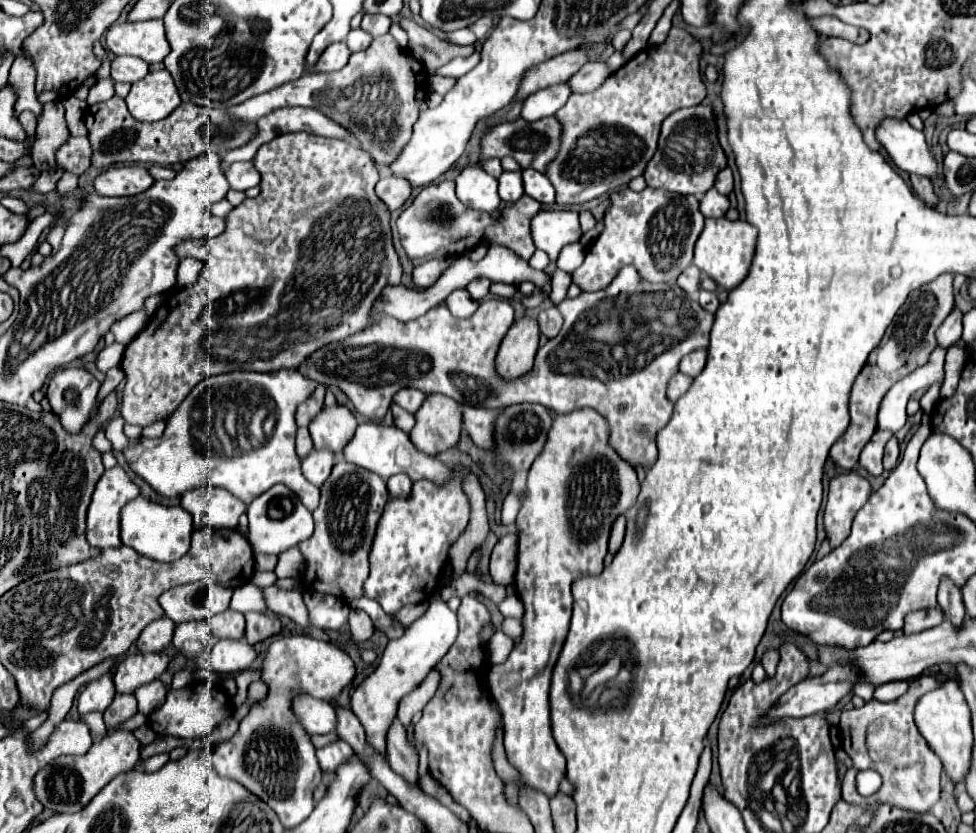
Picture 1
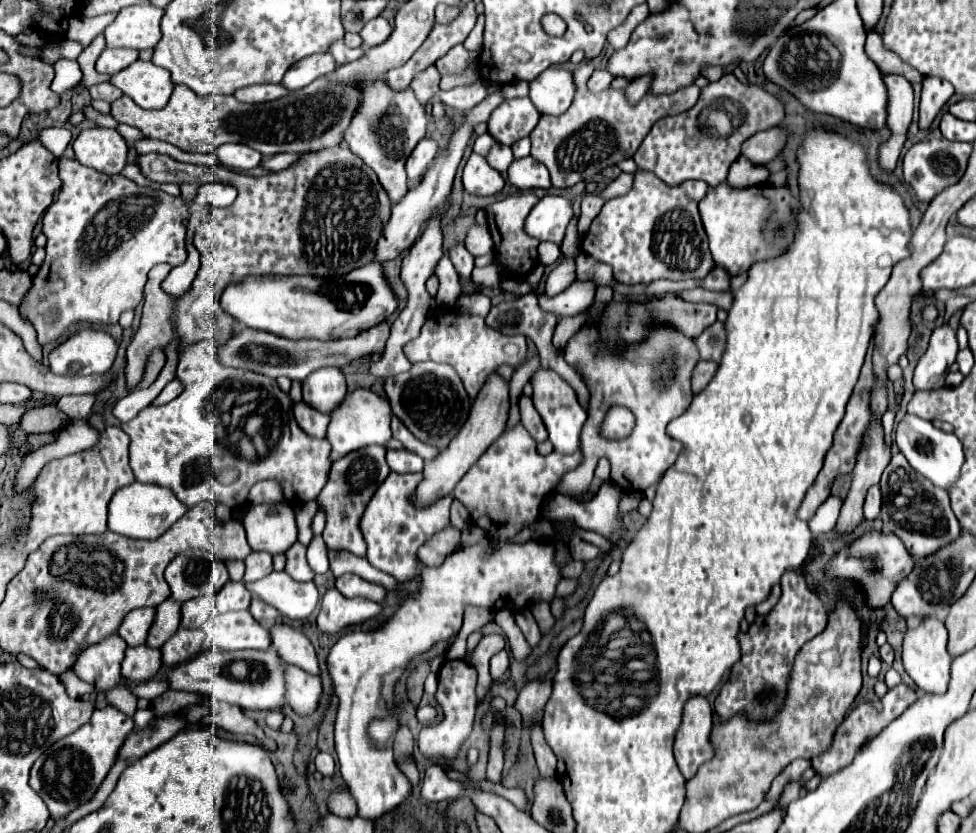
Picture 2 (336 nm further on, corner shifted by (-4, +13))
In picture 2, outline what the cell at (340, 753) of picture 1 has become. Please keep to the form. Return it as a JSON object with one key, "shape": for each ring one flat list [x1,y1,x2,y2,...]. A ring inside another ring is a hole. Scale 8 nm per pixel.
{"shape":[[284,665,284,681,288,685,288,703,300,715,310,715,318,707,322,685,318,675,308,675,296,665]]}

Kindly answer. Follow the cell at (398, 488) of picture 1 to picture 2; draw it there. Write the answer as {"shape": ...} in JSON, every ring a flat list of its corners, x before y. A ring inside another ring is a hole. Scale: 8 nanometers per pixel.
{"shape":[[388,449,386,453,386,459,388,459,388,465,392,471,396,473,410,473,410,471,422,471,424,467,424,461,422,457,418,457,416,453,410,453,406,449]]}

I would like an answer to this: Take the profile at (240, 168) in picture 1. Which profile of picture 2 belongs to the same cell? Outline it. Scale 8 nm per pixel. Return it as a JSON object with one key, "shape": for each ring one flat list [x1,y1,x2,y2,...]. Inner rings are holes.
{"shape":[[224,143,216,149,216,153,224,167,230,167,236,171,254,169,262,161,262,155,256,149,252,149,248,145,240,145,240,143]]}

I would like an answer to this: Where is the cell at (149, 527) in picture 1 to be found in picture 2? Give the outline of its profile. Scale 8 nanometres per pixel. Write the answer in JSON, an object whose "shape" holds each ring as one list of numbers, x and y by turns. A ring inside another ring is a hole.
{"shape":[[134,481,128,487,122,487,114,493,108,503,108,529,130,539,158,539,170,525,174,525,186,513,176,495,160,485]]}

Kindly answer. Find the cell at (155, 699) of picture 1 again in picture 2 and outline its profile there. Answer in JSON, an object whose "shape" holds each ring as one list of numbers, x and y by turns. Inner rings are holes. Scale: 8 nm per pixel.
{"shape":[[180,627,164,645,162,645,162,661,166,667,176,667,192,657,196,657,202,649,206,635,202,629,184,629]]}

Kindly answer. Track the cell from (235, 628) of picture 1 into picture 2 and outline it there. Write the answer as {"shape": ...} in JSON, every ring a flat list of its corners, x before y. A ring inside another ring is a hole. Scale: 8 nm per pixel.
{"shape":[[228,581,228,585,224,585,224,589,220,589,220,593,216,595,216,607,220,613,226,611,242,611,250,607,250,593,244,587,244,583,236,583,236,581]]}

